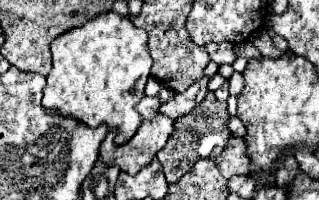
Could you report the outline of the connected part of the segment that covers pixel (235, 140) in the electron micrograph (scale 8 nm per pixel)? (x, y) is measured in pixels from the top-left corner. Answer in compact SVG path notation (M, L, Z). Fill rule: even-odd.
M230 136L226 148L216 158L216 166L224 178L234 174L250 174L250 160L246 156L246 146L240 136Z

